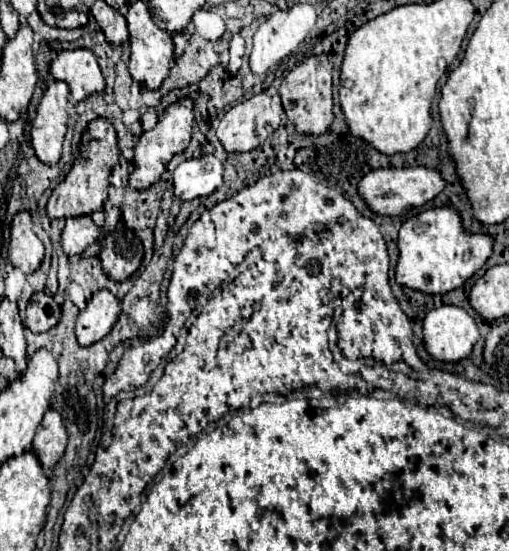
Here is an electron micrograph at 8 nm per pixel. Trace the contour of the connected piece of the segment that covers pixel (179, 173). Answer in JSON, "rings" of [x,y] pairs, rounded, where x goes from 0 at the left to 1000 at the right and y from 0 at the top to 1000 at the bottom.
{"rings":[[[422,283],[363,290],[340,312],[340,347],[352,363],[411,356],[438,334],[438,301]]]}

